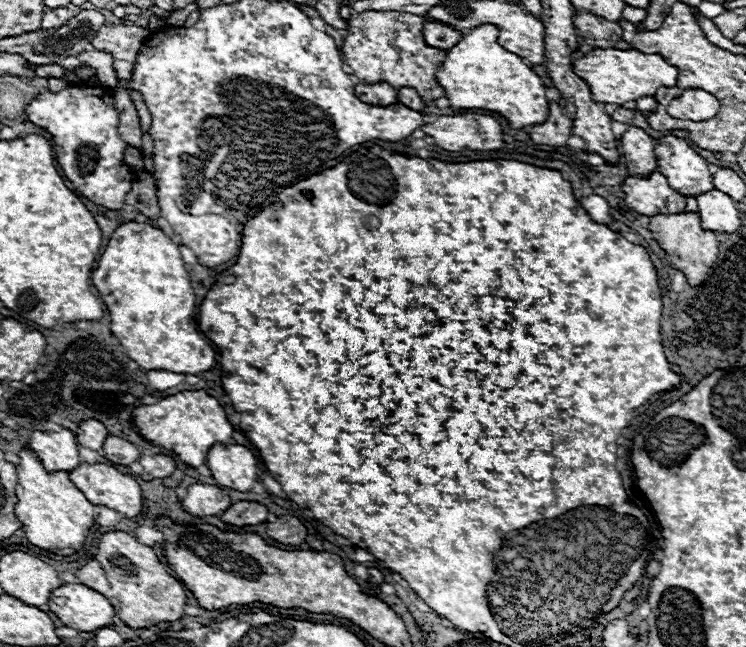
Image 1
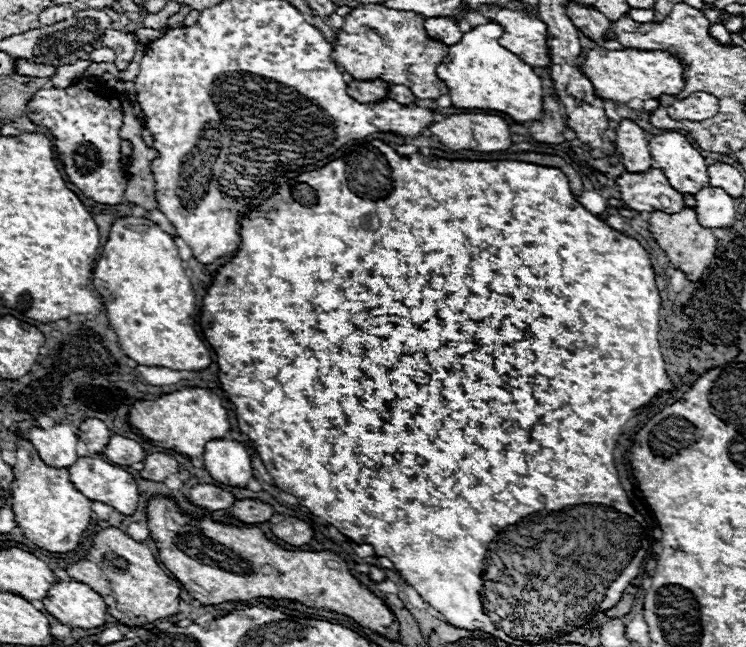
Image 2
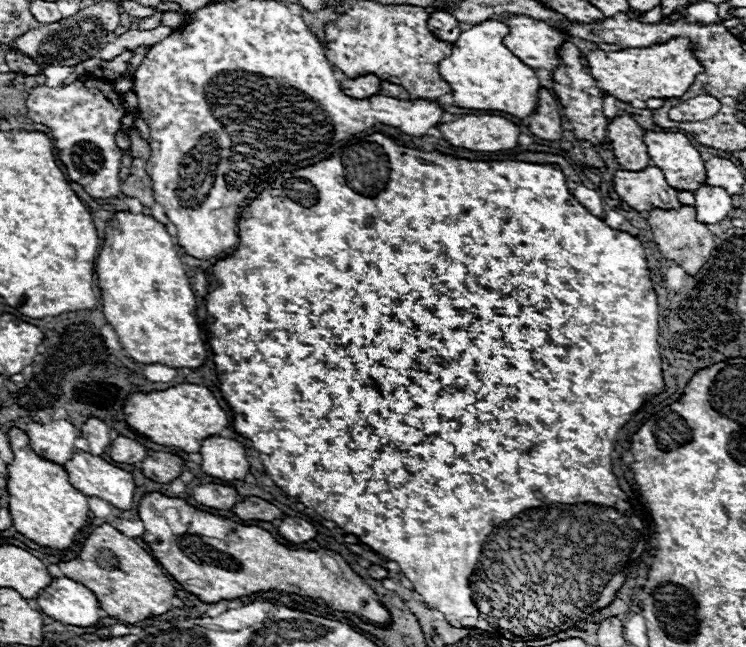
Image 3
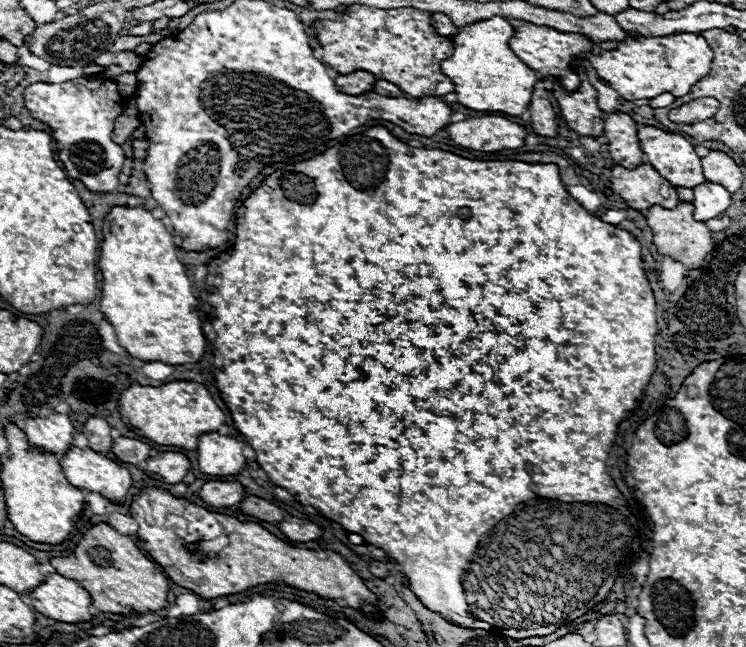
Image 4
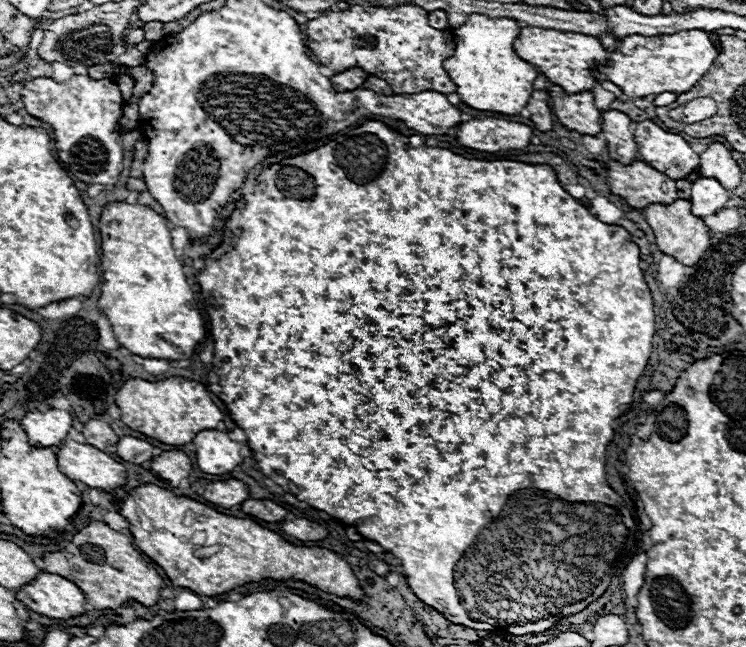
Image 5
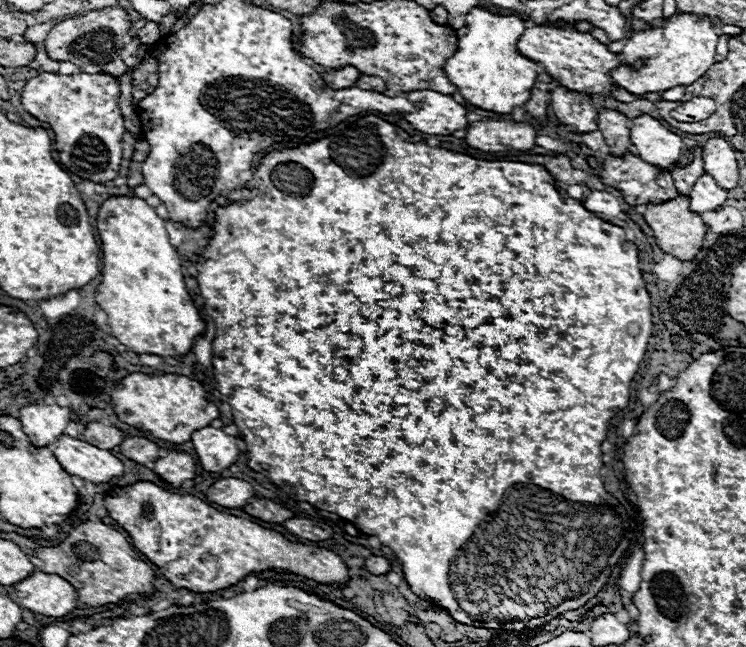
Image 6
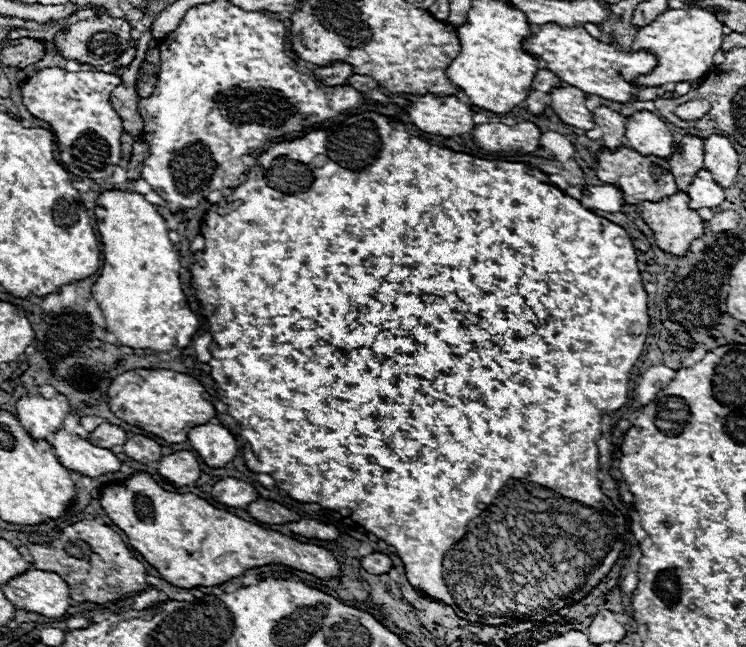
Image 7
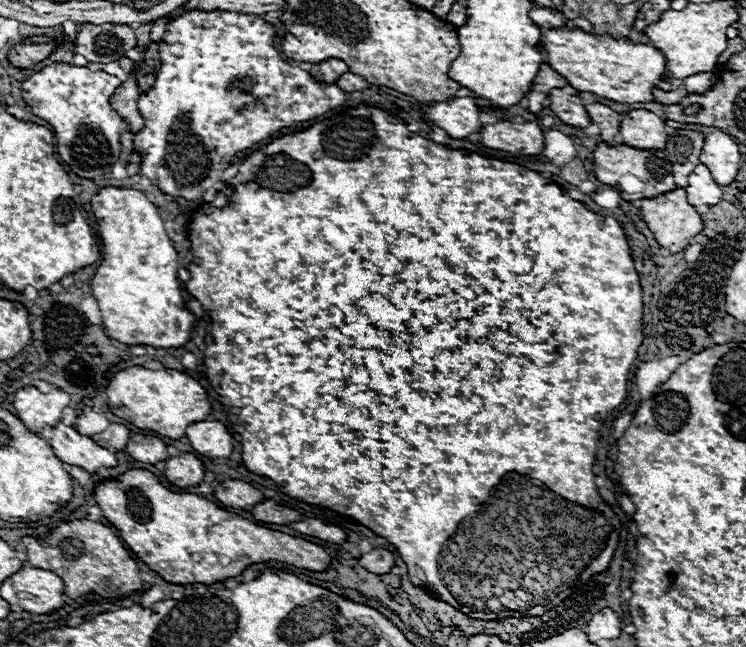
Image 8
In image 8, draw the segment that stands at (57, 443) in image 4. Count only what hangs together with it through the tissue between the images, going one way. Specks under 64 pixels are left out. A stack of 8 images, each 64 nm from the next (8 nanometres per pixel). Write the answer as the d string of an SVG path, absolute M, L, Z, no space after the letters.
M28 386L18 390L14 396L16 416L34 434L40 434L44 428L54 428L62 420L62 410L68 404L70 396L58 388L50 394L42 394L34 386Z

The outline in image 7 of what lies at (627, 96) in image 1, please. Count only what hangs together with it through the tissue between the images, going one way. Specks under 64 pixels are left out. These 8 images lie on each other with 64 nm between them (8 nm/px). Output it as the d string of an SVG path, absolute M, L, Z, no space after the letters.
M686 6L682 10L666 10L660 14L652 24L640 28L630 44L630 50L648 50L656 56L658 66L654 74L638 76L636 86L650 88L650 86L664 86L664 84L678 84L678 82L694 82L702 78L706 72L714 68L712 56L722 48L722 22L710 10L700 10L694 6Z

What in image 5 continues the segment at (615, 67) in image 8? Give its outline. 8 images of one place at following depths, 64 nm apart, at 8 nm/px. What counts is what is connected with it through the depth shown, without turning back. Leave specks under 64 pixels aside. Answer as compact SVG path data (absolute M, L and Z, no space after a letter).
M522 26L522 34L514 40L514 48L522 60L528 60L528 64L538 68L538 72L544 74L550 82L562 86L568 94L592 90L594 86L592 70L596 68L596 62L606 60L606 50L594 36L576 32L558 32L536 26Z

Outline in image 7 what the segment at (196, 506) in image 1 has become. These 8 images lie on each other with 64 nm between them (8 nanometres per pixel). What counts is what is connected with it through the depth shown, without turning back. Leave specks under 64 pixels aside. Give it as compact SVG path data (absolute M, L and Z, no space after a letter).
M224 478L224 480L216 482L210 494L216 502L234 506L234 508L244 508L250 502L258 500L258 492L254 490L254 486L248 482L236 480L236 478Z

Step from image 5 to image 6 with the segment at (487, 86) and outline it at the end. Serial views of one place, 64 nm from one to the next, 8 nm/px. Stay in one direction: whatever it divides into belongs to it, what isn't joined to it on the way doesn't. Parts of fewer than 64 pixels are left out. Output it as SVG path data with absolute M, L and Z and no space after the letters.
M474 8L466 14L466 24L460 30L456 30L458 48L454 56L446 60L444 70L446 70L446 76L452 80L452 84L456 84L458 92L464 96L468 104L482 108L482 110L498 112L498 114L512 114L514 108L520 108L528 102L536 76L540 72L540 66L518 54L516 40L522 34L524 34L524 20L520 16L498 16L498 14L480 10L480 8Z

